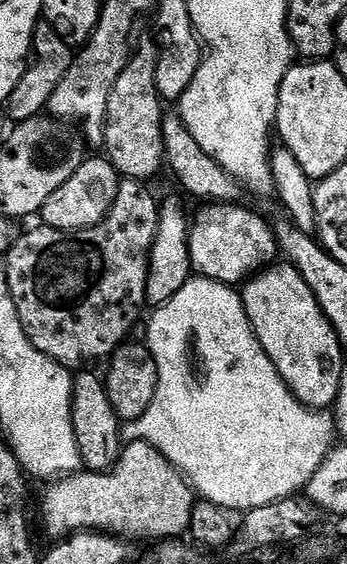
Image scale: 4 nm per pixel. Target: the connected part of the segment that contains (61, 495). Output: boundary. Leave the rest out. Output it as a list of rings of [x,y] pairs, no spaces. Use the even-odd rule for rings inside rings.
[[[140,439],[125,443],[119,461],[108,471],[82,470],[75,475],[66,475],[54,482],[53,487],[41,499],[41,523],[51,540],[60,541],[79,531],[99,531],[115,535],[126,541],[133,539],[175,539],[184,536],[191,525],[191,509],[195,492],[188,480],[167,457]]]

